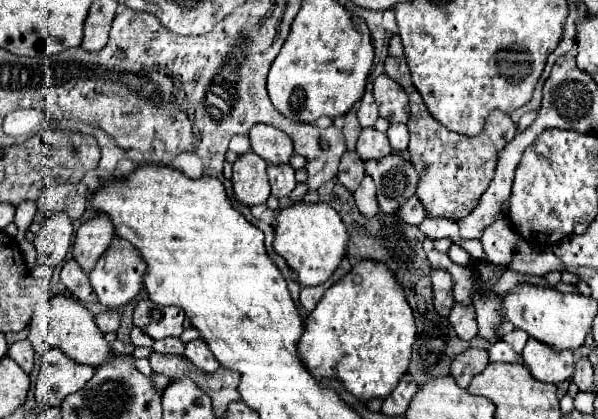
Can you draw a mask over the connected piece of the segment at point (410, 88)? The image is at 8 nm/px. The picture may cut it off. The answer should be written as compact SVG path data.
M397 34L391 36L389 40L389 54L385 60L385 72L395 78L403 86L403 90L409 96L409 106L411 106L411 116L407 122L407 128L411 132L409 140L409 156L411 162L415 164L421 180L419 180L419 192L417 198L425 206L427 216L437 216L437 218L449 218L449 220L461 220L469 212L475 210L475 204L479 204L479 196L487 190L491 176L495 172L495 160L499 150L513 140L515 136L515 124L509 118L509 114L501 110L493 110L487 116L487 122L477 136L463 136L457 132L449 132L441 124L433 120L433 116L427 112L417 88L413 86L411 72L405 62L405 52L401 46L401 38Z

